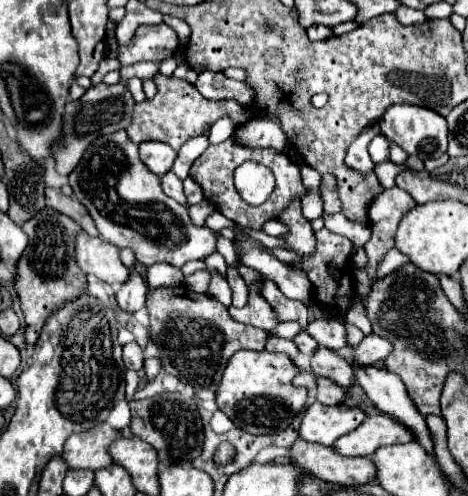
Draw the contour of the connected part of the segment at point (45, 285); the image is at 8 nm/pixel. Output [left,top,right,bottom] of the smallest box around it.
[16,208,88,342]

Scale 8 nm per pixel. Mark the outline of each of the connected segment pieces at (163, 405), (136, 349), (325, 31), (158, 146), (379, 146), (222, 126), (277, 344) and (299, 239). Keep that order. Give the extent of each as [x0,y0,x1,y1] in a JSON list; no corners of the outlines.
[[130,392,204,466],[124,342,144,370],[306,26,333,42],[140,142,176,176],[368,134,390,164],[209,116,236,144],[266,336,298,358],[280,200,316,256]]

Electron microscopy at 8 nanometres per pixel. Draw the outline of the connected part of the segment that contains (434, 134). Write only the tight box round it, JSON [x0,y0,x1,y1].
[378,104,448,160]

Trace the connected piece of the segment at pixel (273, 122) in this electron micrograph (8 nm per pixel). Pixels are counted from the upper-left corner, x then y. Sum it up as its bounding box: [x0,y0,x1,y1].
[234,114,290,152]

